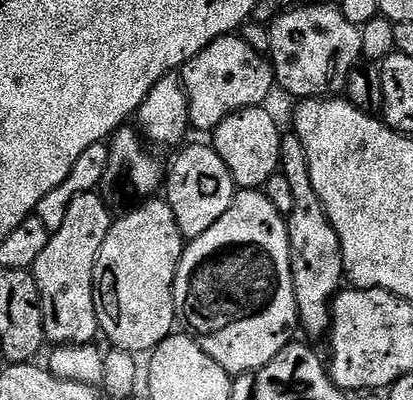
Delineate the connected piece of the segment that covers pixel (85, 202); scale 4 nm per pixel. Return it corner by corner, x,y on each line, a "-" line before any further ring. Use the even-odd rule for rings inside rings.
90,191
81,193
81,197
73,197
69,210
65,213
65,221
61,229
51,232
51,240
45,245
41,257
37,257
33,268
35,284
39,290
39,303
43,307
43,338
51,345
74,345
96,342
95,335
100,334
97,313
95,312
95,290
93,289
93,273
97,265
97,257
101,253
101,245
105,245
105,237
113,222
113,211
102,194

